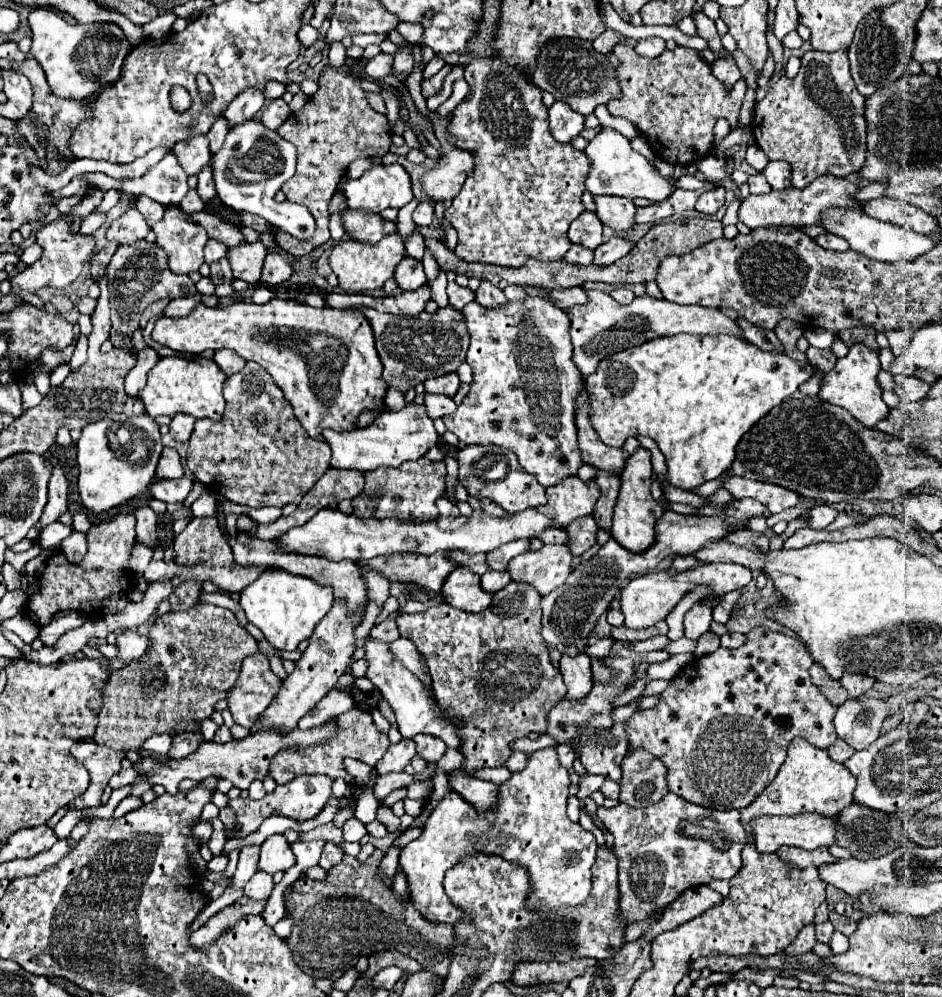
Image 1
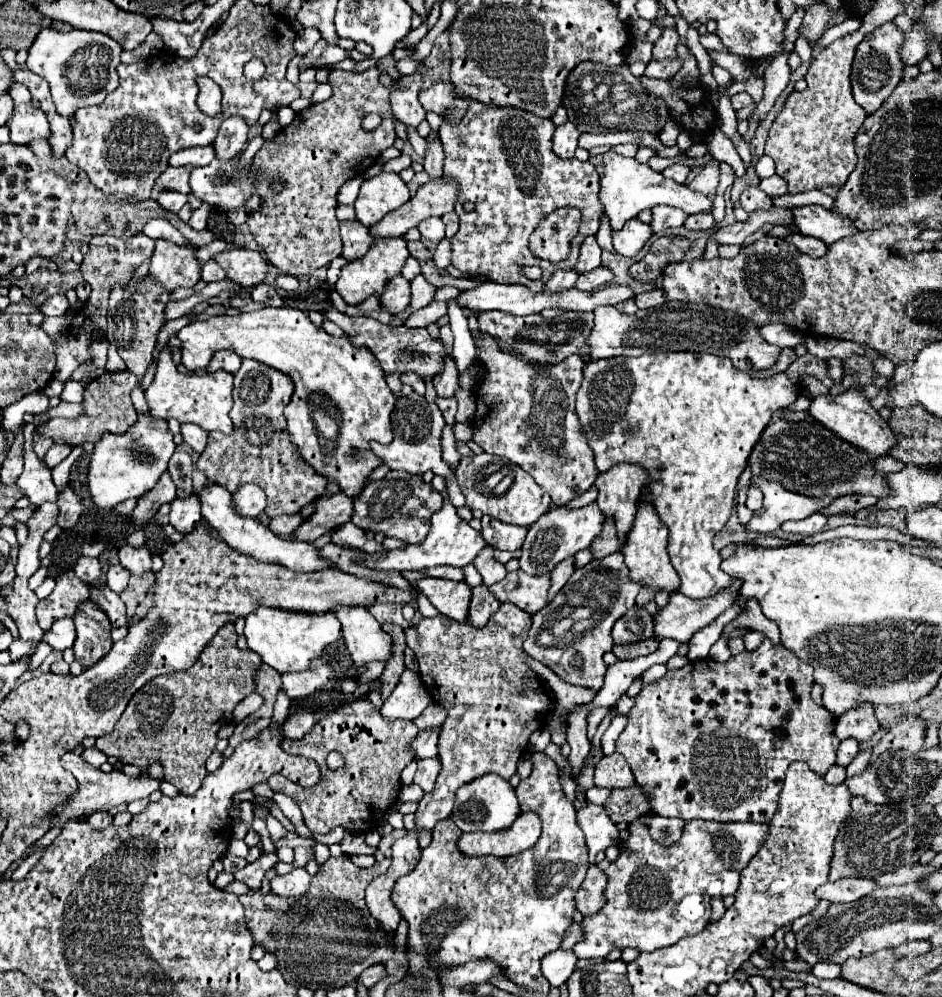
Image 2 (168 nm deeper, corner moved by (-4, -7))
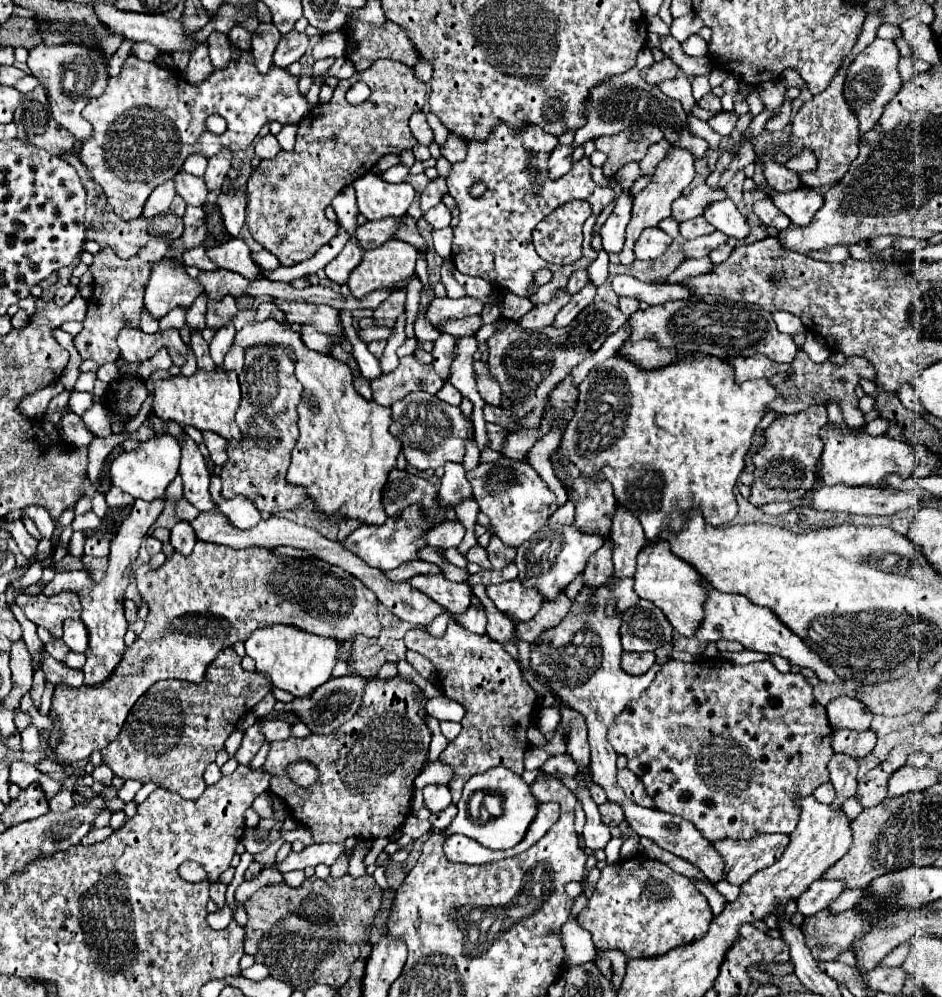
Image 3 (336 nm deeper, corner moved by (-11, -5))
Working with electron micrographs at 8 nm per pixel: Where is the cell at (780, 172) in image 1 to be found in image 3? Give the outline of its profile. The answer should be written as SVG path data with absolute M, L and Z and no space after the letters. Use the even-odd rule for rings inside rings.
M767 162L763 166L763 174L765 174L765 180L769 182L769 186L775 188L777 192L793 192L801 186L797 172L791 172L785 166L775 164L775 162Z

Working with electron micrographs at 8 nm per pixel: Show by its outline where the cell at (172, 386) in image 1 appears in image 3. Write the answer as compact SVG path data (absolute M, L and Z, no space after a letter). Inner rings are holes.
M197 370L193 376L171 376L167 380L155 380L155 398L153 398L153 412L161 420L175 420L183 426L195 426L197 430L211 430L225 440L241 438L241 432L235 424L235 412L241 402L239 380L235 372L225 370Z

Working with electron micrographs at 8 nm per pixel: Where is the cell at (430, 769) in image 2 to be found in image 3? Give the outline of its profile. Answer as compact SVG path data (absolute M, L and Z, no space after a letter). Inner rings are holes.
M429 784L423 788L423 796L425 796L425 806L431 812L441 812L451 804L451 794L449 788L443 784Z

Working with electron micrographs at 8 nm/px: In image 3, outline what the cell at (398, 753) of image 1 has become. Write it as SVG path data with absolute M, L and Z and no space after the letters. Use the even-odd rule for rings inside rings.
M449 720L441 722L441 734L443 734L447 740L457 738L459 732L461 732L461 724L459 724L459 722L449 722Z

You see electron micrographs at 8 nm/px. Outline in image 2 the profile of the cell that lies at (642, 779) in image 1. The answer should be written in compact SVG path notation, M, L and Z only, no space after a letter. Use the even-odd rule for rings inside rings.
M632 786L626 790L612 790L608 800L604 802L604 810L614 824L620 824L620 822L630 824L638 816L650 812L650 806L640 786Z

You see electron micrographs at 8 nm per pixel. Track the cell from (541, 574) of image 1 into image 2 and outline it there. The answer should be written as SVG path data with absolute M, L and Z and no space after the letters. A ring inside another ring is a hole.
M516 570L506 574L504 580L492 584L490 592L494 594L494 598L498 598L500 604L510 602L534 616L538 610L546 606L548 588L550 588L550 574L530 576L524 574L522 570Z

